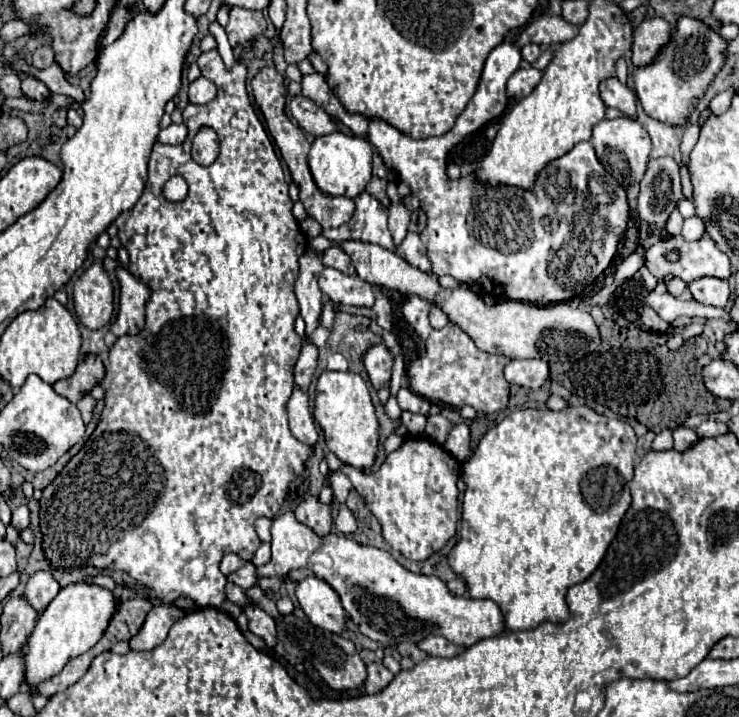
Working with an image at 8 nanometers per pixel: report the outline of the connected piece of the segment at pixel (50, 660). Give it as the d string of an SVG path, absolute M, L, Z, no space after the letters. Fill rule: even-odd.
M70 584L58 592L36 622L36 628L26 644L26 682L40 684L58 674L64 664L88 652L106 632L112 616L116 614L116 596L112 590L98 584Z

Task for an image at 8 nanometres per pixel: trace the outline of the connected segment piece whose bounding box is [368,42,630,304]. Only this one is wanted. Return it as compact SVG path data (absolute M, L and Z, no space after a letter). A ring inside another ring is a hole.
M504 42L496 46L486 58L482 80L476 94L472 96L472 100L456 120L456 126L444 136L412 140L406 134L392 128L390 124L386 124L384 120L370 120L368 140L382 154L386 166L392 168L398 174L398 178L410 186L412 194L420 198L420 204L426 210L428 226L426 232L420 234L420 240L428 250L428 258L434 266L434 274L438 276L448 274L460 280L462 286L484 284L486 288L490 288L490 282L502 284L498 288L504 290L504 296L508 300L522 300L532 304L568 302L574 296L580 296L610 266L618 242L624 236L624 230L628 228L630 222L630 206L628 206L626 190L600 164L594 146L590 142L580 142L560 160L550 162L548 170L540 172L536 186L530 192L520 188L508 188L508 186L490 188L470 178L450 180L446 176L446 156L450 154L450 150L468 134L500 118L506 110L508 94L504 82L508 82L508 78L520 68L521 62L520 50L514 44Z

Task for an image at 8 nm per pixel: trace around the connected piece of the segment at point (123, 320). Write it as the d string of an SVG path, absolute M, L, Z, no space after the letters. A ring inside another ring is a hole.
M118 266L118 280L120 280L120 310L118 318L112 324L110 332L114 336L134 336L144 328L144 304L148 300L150 290L136 280L128 270Z

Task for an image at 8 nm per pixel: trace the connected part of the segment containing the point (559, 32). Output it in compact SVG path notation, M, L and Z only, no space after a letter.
M542 14L540 18L532 20L518 36L518 44L524 46L528 42L534 44L546 44L546 46L558 46L564 42L570 42L578 34L580 26L574 26L566 22L562 16L550 16Z

